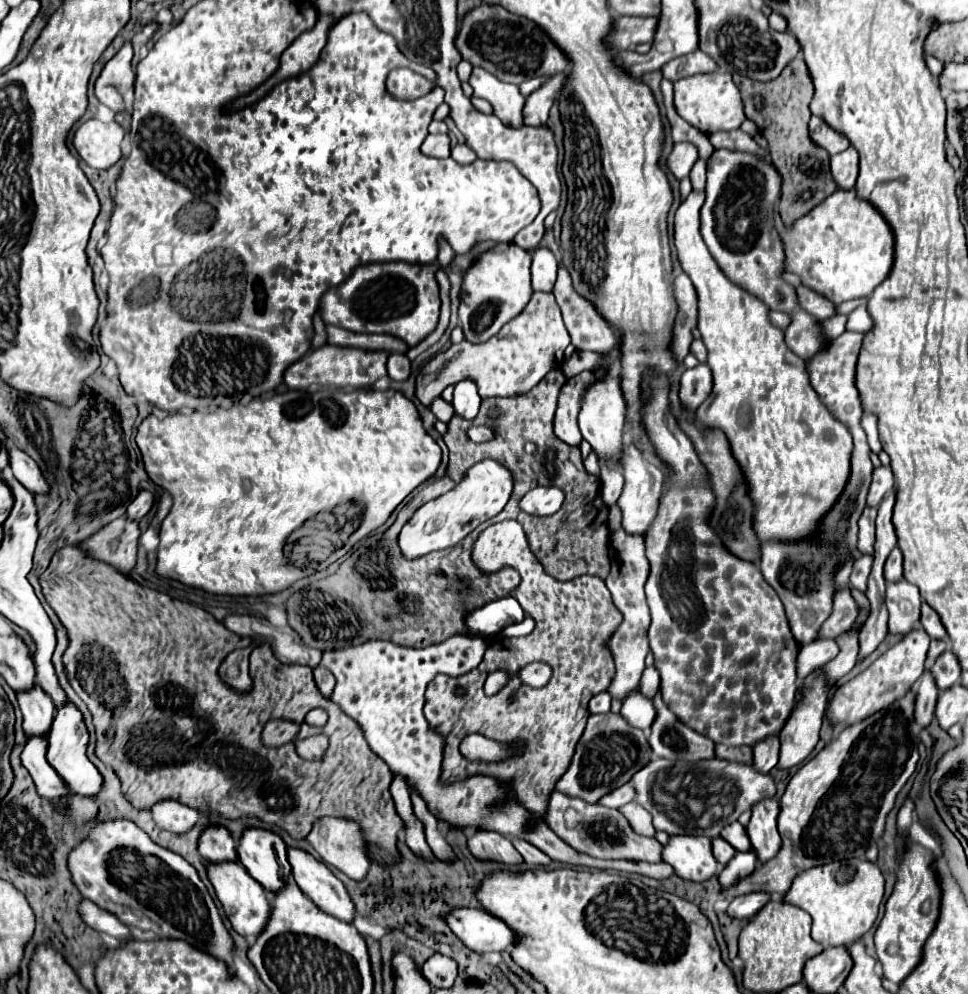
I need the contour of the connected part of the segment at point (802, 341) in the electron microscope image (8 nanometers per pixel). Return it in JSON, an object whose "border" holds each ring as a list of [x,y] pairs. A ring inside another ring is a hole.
{"border":[[[716,149],[708,159],[706,201],[700,211],[700,231],[708,251],[734,285],[758,297],[772,311],[790,313],[792,323],[784,333],[786,345],[802,359],[808,359],[820,351],[826,341],[820,335],[818,319],[798,307],[794,287],[780,279],[780,273],[784,271],[784,249],[772,223],[780,185],[782,179],[770,161],[746,153]]]}

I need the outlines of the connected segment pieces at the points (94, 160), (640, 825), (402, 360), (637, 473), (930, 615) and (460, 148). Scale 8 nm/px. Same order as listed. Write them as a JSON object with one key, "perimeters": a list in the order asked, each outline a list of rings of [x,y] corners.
{"perimeters":[[[[88,119],[74,133],[74,147],[90,167],[110,169],[120,159],[122,139],[124,131],[116,121],[102,123]]],[[[632,801],[632,803],[624,805],[620,811],[626,813],[624,817],[630,821],[632,827],[636,827],[636,831],[640,835],[648,835],[648,837],[656,835],[656,829],[652,829],[652,815],[648,811],[644,811],[642,805],[636,805],[636,801]]],[[[392,353],[388,357],[388,377],[394,379],[394,381],[404,381],[404,379],[408,379],[408,375],[410,375],[408,357]]],[[[630,443],[624,449],[624,457],[620,457],[620,465],[624,471],[624,491],[618,499],[618,505],[622,509],[622,525],[628,533],[644,533],[650,523],[656,517],[656,509],[658,509],[658,499],[662,495],[662,487],[664,487],[664,471],[648,457],[644,457],[644,453],[640,453],[640,449],[636,449],[636,443]]],[[[926,601],[922,603],[922,617],[920,617],[920,621],[922,621],[924,631],[926,631],[932,639],[944,639],[944,637],[946,637],[946,629],[944,629],[944,625],[942,625],[938,613],[936,613]]],[[[465,143],[452,148],[451,157],[460,164],[470,164],[477,159],[477,155]]]]}

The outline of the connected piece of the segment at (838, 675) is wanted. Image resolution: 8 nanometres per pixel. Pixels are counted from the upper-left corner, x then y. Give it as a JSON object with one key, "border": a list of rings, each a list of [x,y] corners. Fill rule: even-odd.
{"border":[[[848,629],[846,633],[836,637],[836,641],[840,641],[840,653],[830,663],[824,665],[828,681],[838,681],[854,669],[854,665],[858,661],[858,635],[860,635],[860,631],[856,631],[856,635],[854,635]]]}

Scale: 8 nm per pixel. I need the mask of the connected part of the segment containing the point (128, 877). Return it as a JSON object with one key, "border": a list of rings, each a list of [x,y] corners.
{"border":[[[116,819],[116,821],[106,821],[96,825],[88,837],[70,853],[68,857],[68,867],[72,873],[74,883],[78,885],[80,893],[100,905],[102,909],[114,913],[118,919],[122,919],[130,927],[138,929],[150,929],[154,931],[160,939],[182,939],[188,941],[190,945],[196,945],[196,949],[204,949],[208,955],[224,961],[228,965],[230,973],[236,973],[234,969],[234,939],[230,931],[226,929],[216,903],[212,895],[208,893],[206,885],[198,877],[196,869],[182,859],[180,855],[156,845],[142,829],[138,829],[132,821],[126,819]]]}

